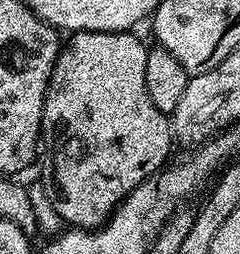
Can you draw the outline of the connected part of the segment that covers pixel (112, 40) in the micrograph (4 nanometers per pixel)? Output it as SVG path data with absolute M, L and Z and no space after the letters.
M133 31L124 32L75 32L69 37L70 41L65 41L64 47L59 51L58 60L54 64L54 72L50 76L50 86L46 90L46 112L62 112L62 133L54 140L54 152L58 156L91 156L94 165L90 168L90 177L87 178L87 188L82 188L78 192L78 201L74 204L74 209L64 216L65 223L75 228L101 228L111 216L114 215L118 204L136 186L140 186L149 176L156 172L161 172L164 165L171 159L170 144L172 145L172 124L167 113L156 110L152 106L152 98L148 98L148 86L146 85L146 54L147 45L142 45L142 40L138 36L133 36Z

